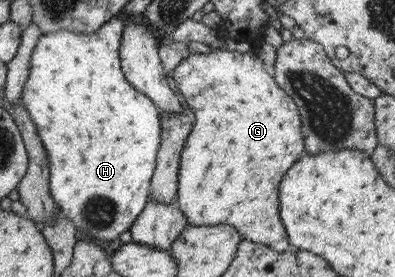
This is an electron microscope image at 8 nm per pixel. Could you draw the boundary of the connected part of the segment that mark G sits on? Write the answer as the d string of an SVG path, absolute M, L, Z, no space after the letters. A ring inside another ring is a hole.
M214 48L207 54L189 53L174 67L171 77L194 117L181 150L175 195L186 225L229 225L241 240L263 243L277 253L291 249L279 219L277 185L304 151L299 111L293 99L264 71L254 51L240 53Z

